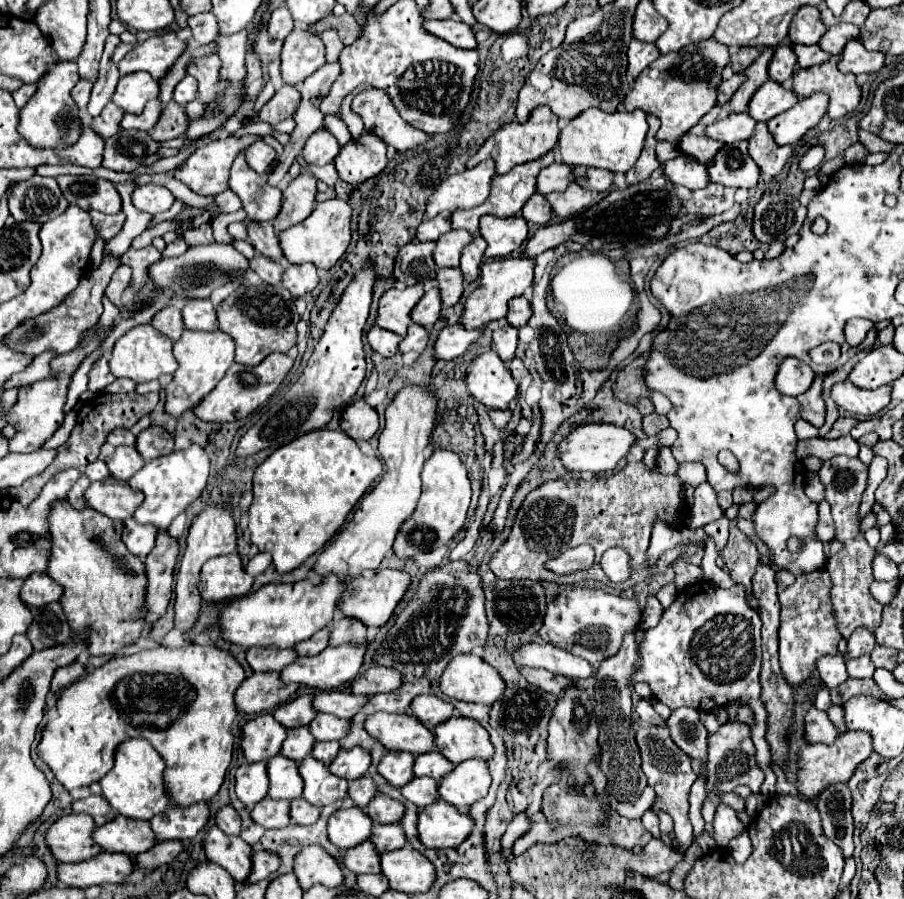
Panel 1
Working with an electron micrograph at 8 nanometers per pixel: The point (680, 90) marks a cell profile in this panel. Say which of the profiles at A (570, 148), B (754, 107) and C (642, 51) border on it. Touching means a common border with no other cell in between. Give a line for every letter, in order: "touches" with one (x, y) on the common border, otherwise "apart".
A: touches (636, 109)
B: apart
C: touches (646, 66)

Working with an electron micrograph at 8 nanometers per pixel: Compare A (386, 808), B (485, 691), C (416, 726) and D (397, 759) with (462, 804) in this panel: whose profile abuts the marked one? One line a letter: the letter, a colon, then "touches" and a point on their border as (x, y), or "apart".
A: apart
B: apart
C: apart
D: apart

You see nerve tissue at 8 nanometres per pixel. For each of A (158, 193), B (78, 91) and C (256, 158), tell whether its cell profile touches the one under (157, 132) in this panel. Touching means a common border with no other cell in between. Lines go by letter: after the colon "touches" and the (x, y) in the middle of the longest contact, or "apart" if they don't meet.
A: apart
B: apart
C: apart

